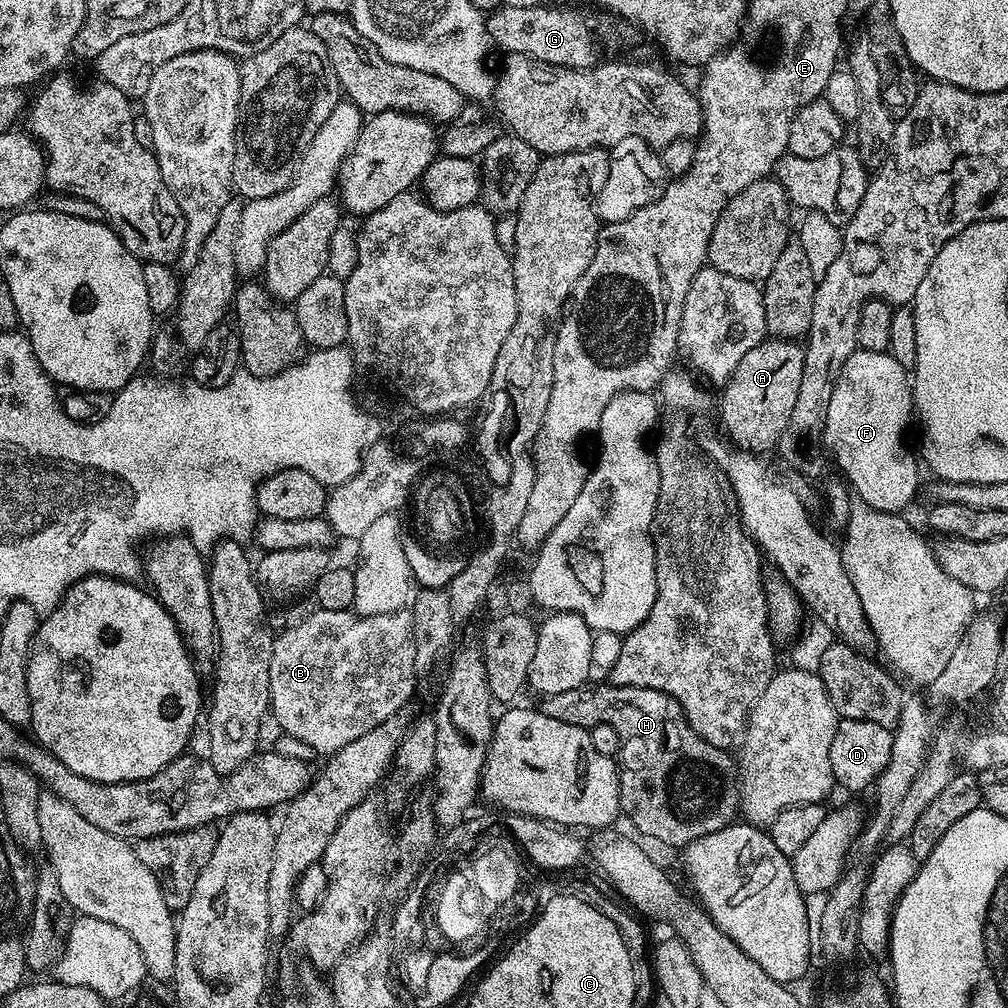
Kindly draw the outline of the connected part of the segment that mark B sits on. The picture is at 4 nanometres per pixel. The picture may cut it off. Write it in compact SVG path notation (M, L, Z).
M320 608L315 611L310 613L309 616L302 617L297 624L290 625L285 632L277 631L275 633L273 658L270 659L270 716L276 719L276 724L280 727L279 731L283 735L292 736L305 749L308 747L313 748L316 752L331 754L342 750L342 746L350 746L350 742L354 742L354 738L362 738L362 734L370 734L370 730L374 730L374 726L386 722L386 718L390 718L409 703L408 699L411 698L412 691L415 690L416 683L418 683L416 667L414 666L414 646L416 645L416 639L412 633L412 613L408 610L374 614L373 617L360 616L352 610L339 612L338 610Z

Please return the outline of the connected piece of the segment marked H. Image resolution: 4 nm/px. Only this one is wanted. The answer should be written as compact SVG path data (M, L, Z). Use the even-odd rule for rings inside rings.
M587 682L572 690L545 696L539 702L541 704L538 704L538 711L550 718L558 718L558 722L570 722L570 726L589 730L595 724L605 724L614 726L614 730L618 730L620 811L625 817L628 815L629 822L642 835L680 850L706 834L714 834L718 830L729 828L737 819L740 812L740 781L738 764L733 753L706 742L706 738L696 733L673 696L649 688L634 686L617 688L611 682L605 684ZM704 787L708 787L708 804L688 804L691 800L699 798L700 791Z

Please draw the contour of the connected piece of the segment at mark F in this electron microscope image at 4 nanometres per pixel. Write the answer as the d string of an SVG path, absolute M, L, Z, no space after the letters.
M857 350L850 354L850 358L846 358L846 362L842 366L842 370L838 374L838 378L834 382L834 392L830 394L830 406L826 406L826 426L824 427L824 435L822 437L823 447L830 455L836 459L836 464L841 468L843 479L850 485L851 491L857 497L860 496L867 507L872 508L875 512L894 512L903 513L904 507L912 500L912 495L916 492L916 487L920 484L920 472L916 469L916 460L910 453L904 449L904 427L908 424L908 419L914 416L914 405L912 402L912 386L910 383L910 372L907 367L900 365L891 356L889 351L886 352L866 352Z

